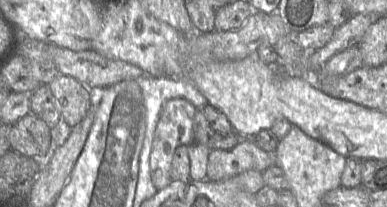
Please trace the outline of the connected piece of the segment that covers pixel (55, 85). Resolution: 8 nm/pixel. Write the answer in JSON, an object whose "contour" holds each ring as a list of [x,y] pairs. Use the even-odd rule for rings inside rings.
{"contour":[[[60,75],[48,85],[58,103],[62,121],[73,128],[92,106],[92,90],[66,75]]]}

